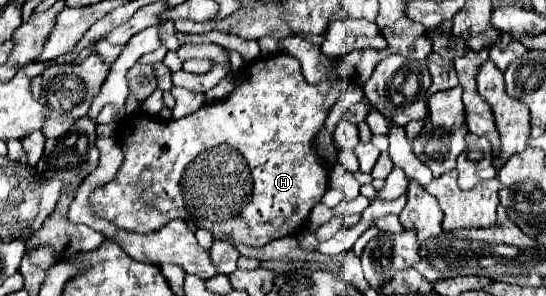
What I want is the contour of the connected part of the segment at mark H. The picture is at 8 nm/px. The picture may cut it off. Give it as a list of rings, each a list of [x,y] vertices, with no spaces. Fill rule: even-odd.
[[[276,54],[270,58],[246,62],[234,74],[234,78],[236,88],[230,96],[212,104],[204,104],[200,110],[184,118],[170,122],[150,118],[146,114],[130,114],[122,118],[114,138],[122,148],[124,162],[114,180],[90,194],[92,214],[112,222],[118,228],[138,234],[160,230],[166,222],[172,220],[186,222],[186,198],[182,198],[182,174],[186,174],[186,166],[190,166],[190,162],[194,162],[194,158],[198,158],[202,150],[210,150],[210,146],[230,146],[230,150],[238,150],[238,154],[246,158],[254,190],[250,190],[250,202],[246,202],[246,206],[238,210],[238,218],[230,218],[230,222],[214,222],[214,226],[210,226],[214,238],[232,238],[234,242],[246,246],[264,246],[276,238],[298,234],[298,230],[308,220],[310,210],[322,200],[328,188],[328,166],[316,154],[314,136],[324,126],[330,108],[346,90],[346,82],[342,78],[330,78],[330,82],[322,82],[322,86],[308,86],[306,78],[302,78],[298,60],[288,54]]]

